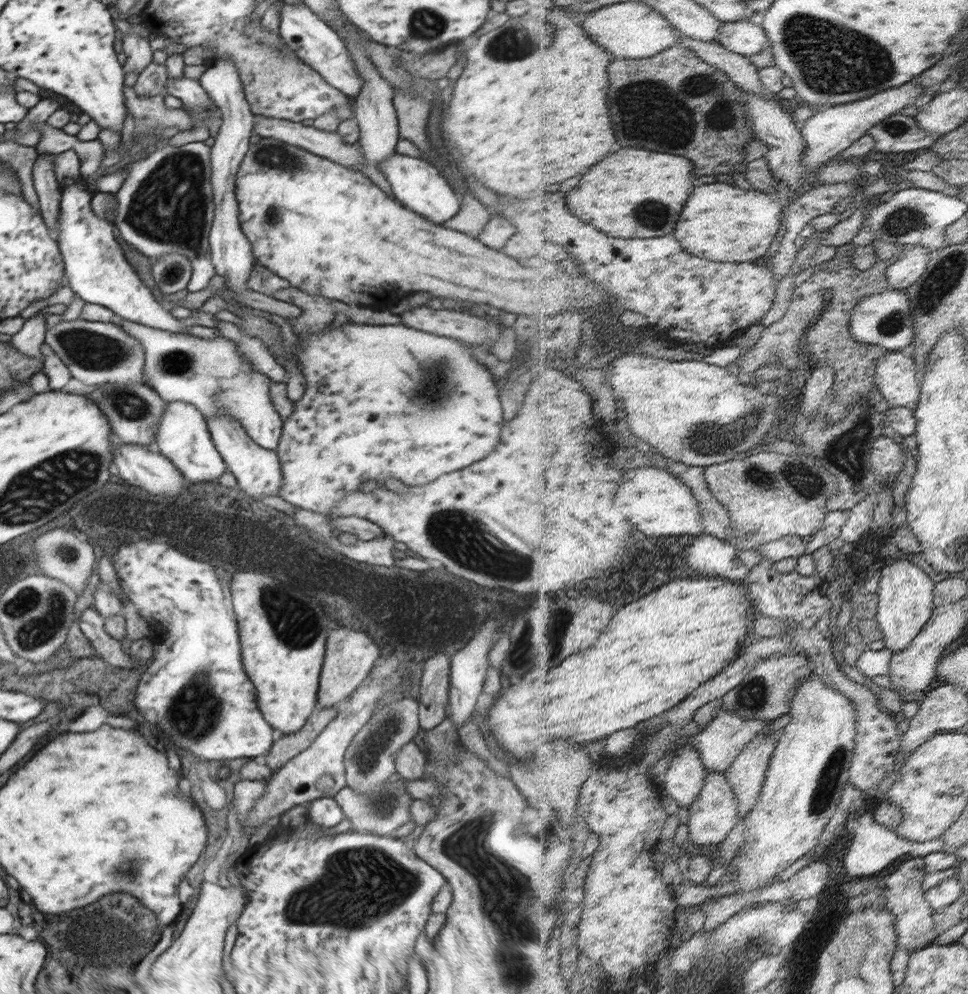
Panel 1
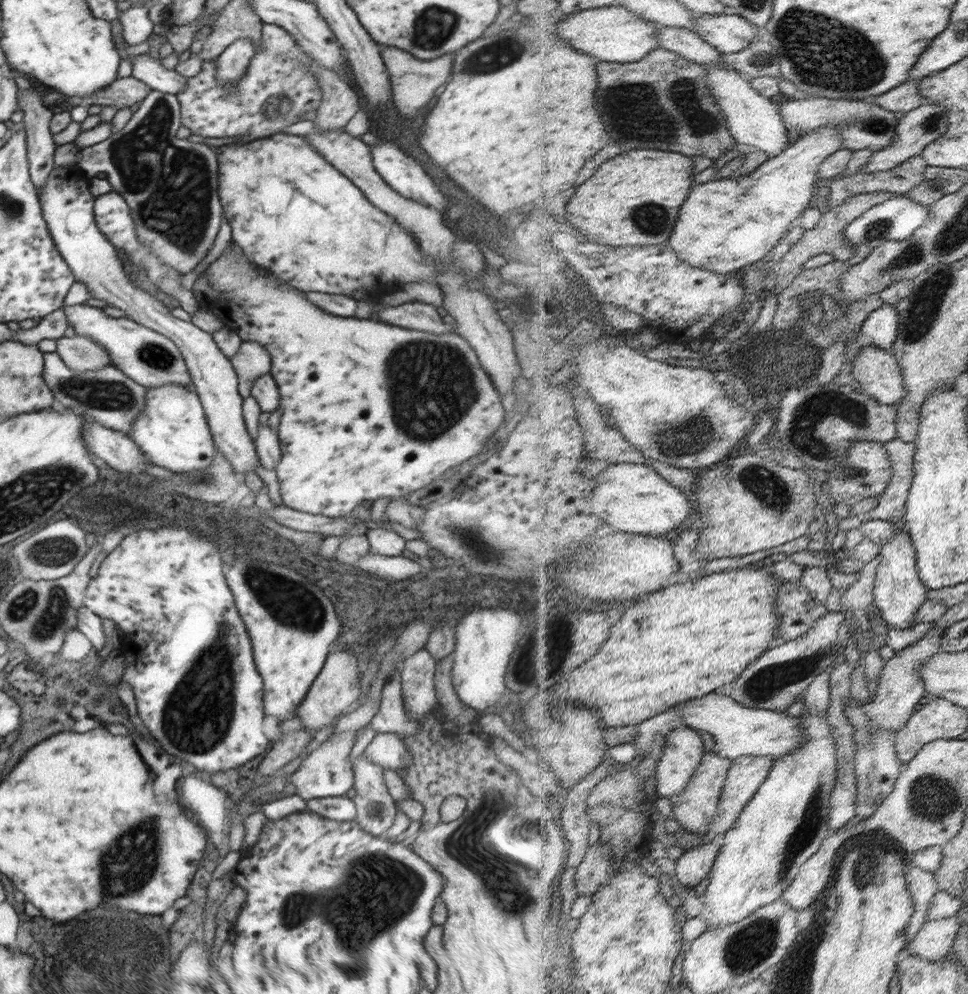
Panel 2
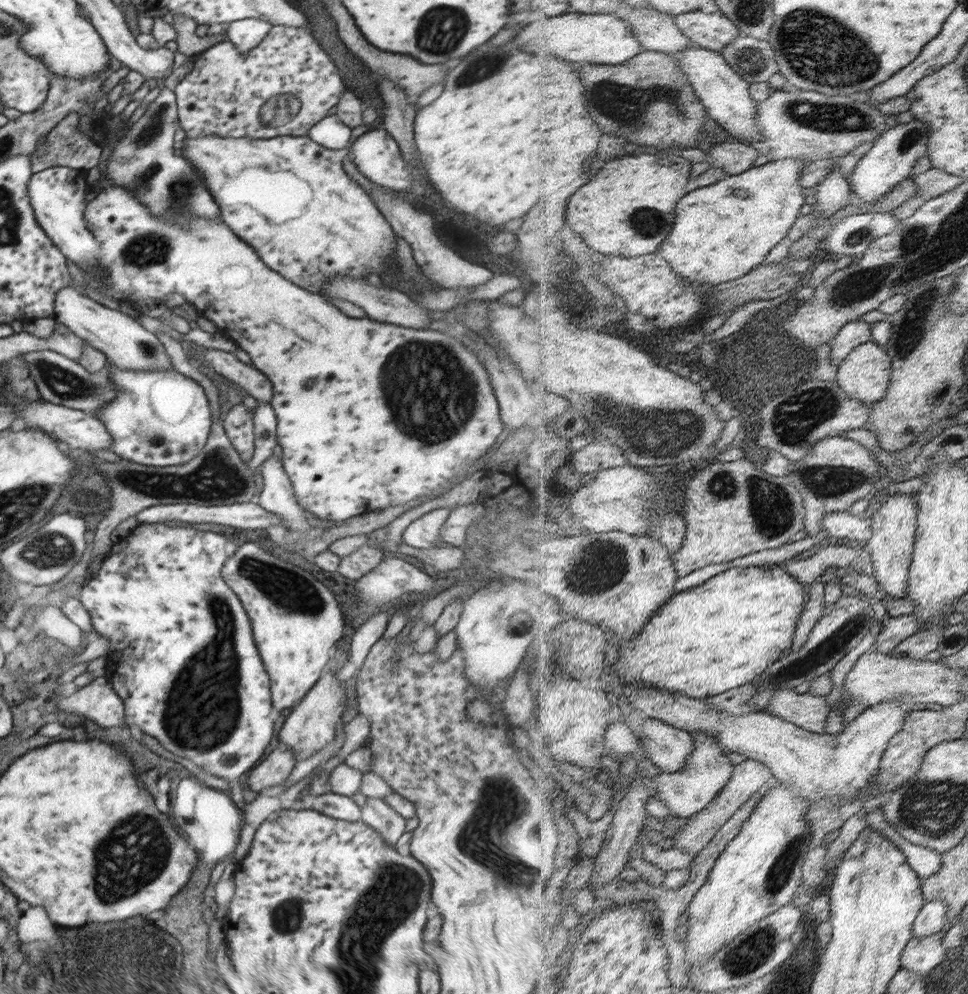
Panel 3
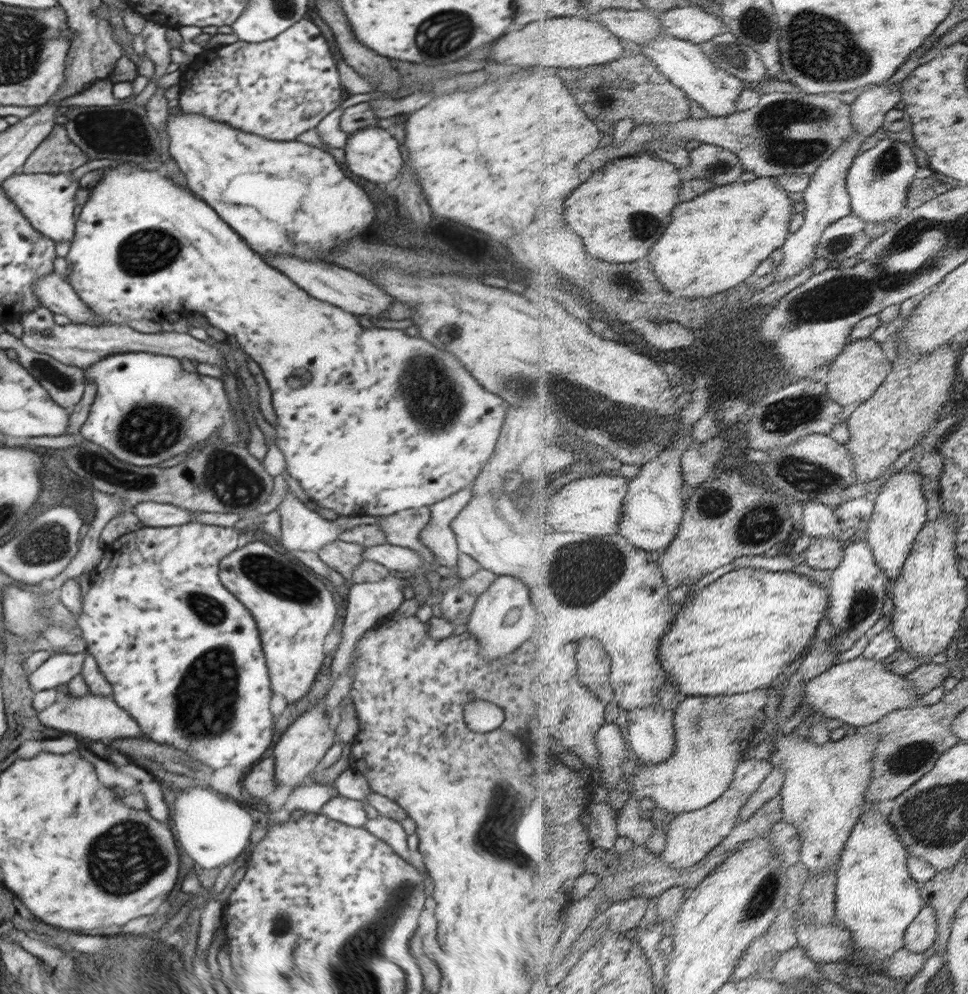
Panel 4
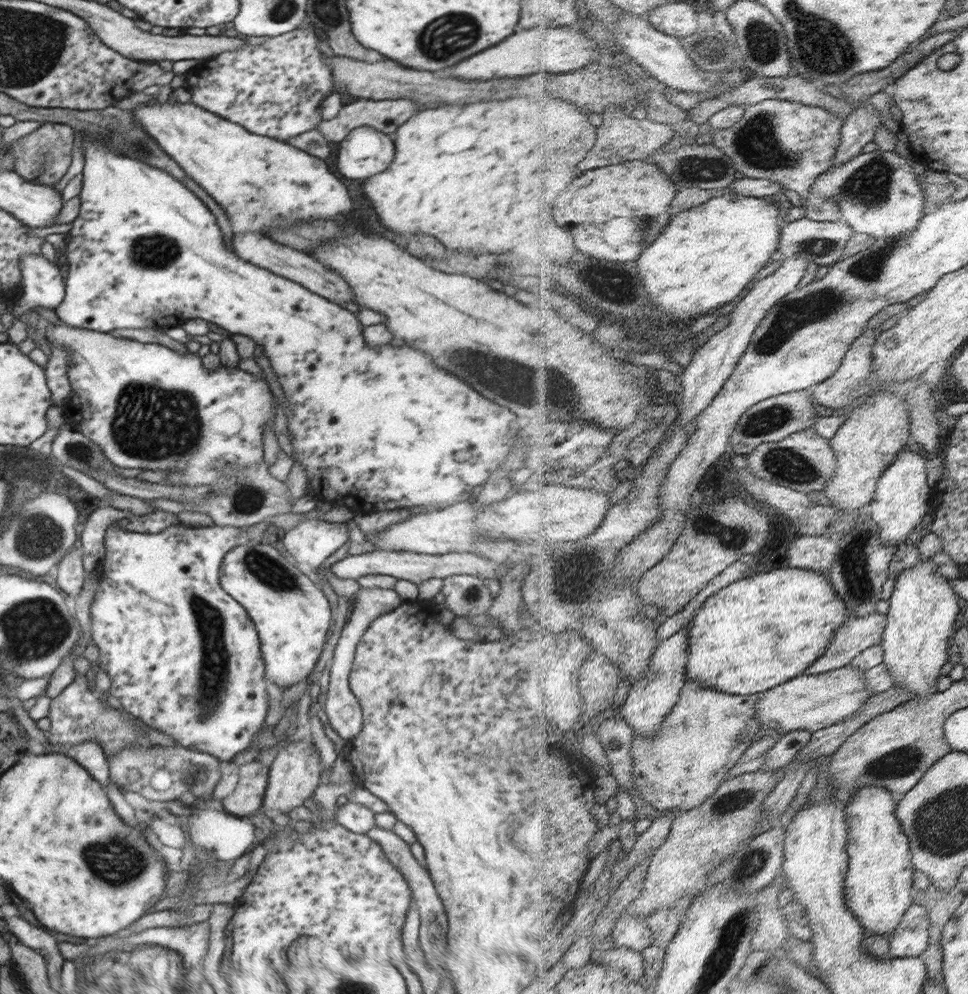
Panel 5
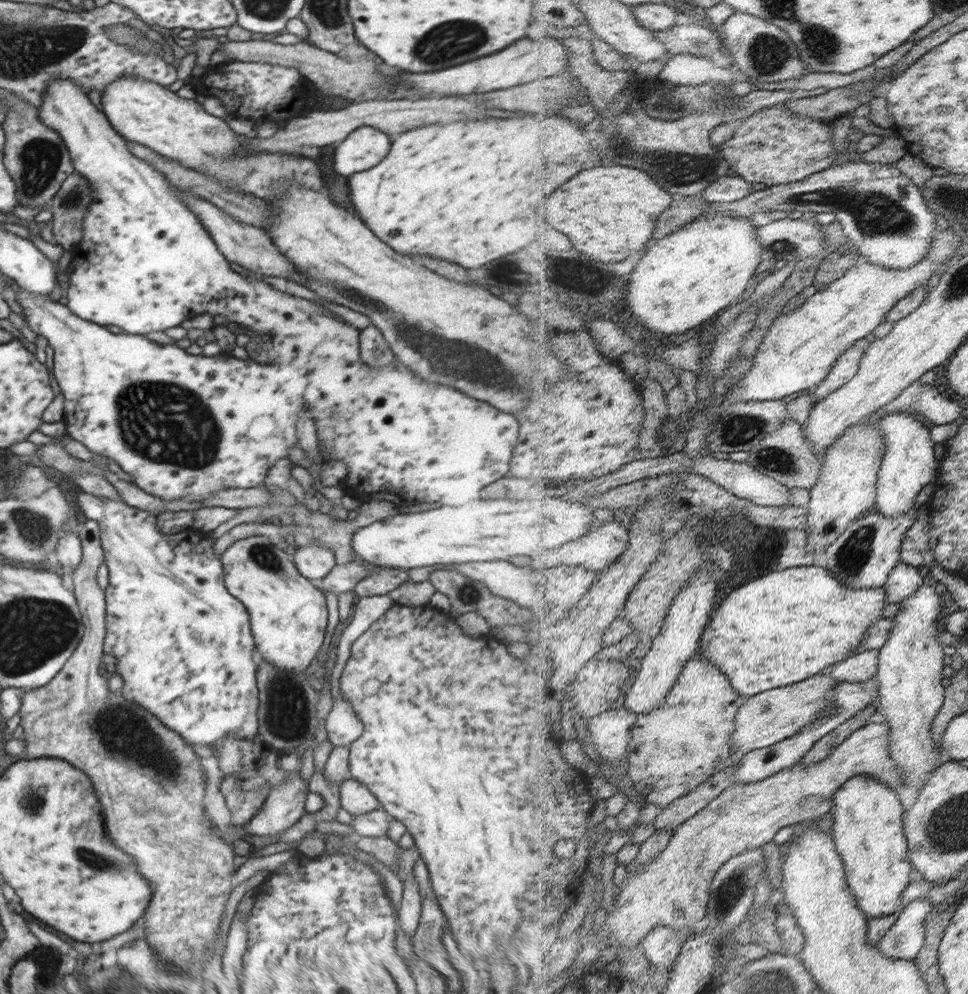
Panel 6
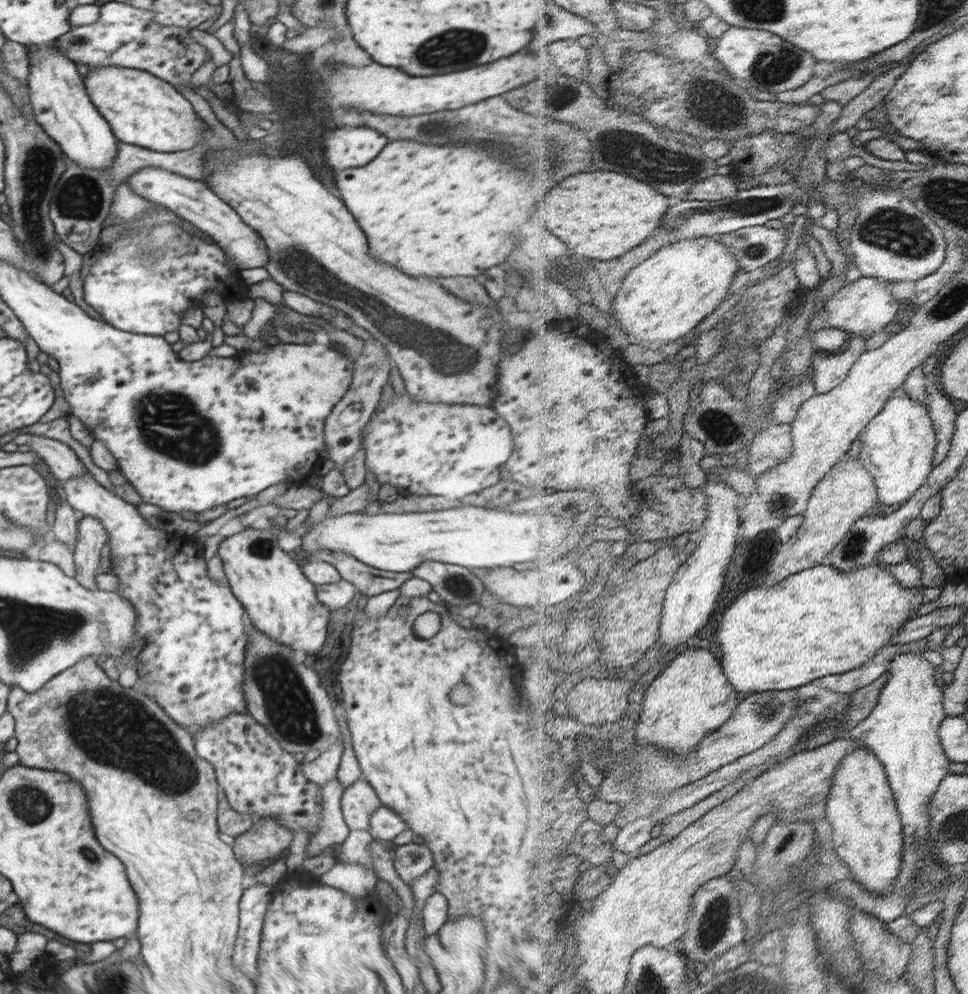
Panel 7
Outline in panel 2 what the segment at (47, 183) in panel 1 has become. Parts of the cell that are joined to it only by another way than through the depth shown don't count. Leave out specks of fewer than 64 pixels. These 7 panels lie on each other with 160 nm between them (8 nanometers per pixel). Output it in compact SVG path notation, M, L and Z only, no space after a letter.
M34 88L19 90L17 103L19 109L24 112L22 120L26 131L29 173L39 192L56 165L55 154L58 145L54 143L50 130L54 113L42 104L42 97Z

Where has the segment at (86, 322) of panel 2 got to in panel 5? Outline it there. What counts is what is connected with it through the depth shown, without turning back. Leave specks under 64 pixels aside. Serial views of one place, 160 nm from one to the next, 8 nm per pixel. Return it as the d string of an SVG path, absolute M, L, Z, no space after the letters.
M24 255L19 260L22 278L20 285L21 294L17 298L17 313L32 312L32 310L40 306L42 308L58 308L59 304L65 297L65 283L58 265L50 262L44 255Z

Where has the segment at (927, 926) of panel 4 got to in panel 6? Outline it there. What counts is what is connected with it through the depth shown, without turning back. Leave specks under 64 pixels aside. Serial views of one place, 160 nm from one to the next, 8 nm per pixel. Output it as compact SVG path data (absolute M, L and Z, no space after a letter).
M919 898L897 916L895 926L884 938L881 950L885 956L916 961L926 940L926 918L934 911L934 904L927 898Z

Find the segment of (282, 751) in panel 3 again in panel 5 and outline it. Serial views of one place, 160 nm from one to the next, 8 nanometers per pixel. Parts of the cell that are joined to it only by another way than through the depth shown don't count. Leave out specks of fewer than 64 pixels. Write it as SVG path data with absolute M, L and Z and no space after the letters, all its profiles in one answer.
M260 760L242 765L234 790L224 800L220 800L221 808L242 817L248 817L258 810L267 789L269 767Z

